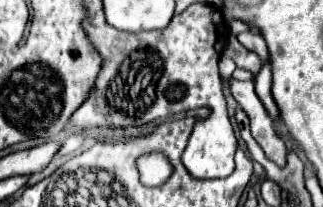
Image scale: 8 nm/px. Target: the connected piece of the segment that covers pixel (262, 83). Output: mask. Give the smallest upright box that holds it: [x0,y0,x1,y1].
[254,61,280,121]

